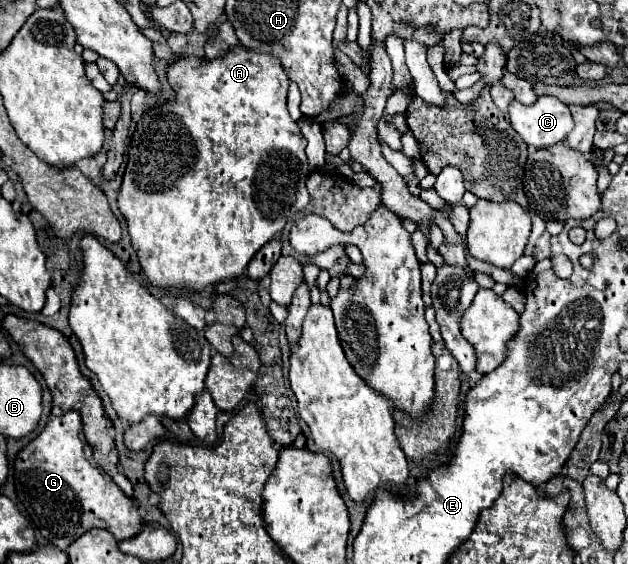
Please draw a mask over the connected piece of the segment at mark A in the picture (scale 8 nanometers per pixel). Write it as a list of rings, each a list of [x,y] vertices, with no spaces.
[[[232,47],[224,59],[214,59],[214,61],[198,59],[198,57],[182,57],[180,61],[176,61],[168,67],[168,79],[176,91],[176,97],[170,103],[156,105],[154,109],[146,111],[144,117],[140,119],[140,123],[134,131],[130,149],[128,149],[128,163],[126,163],[124,181],[122,181],[120,195],[118,195],[118,207],[120,207],[120,213],[126,217],[132,247],[134,247],[138,261],[140,261],[146,277],[150,279],[150,283],[160,289],[190,289],[194,293],[200,293],[214,283],[230,281],[230,279],[236,279],[238,275],[242,275],[246,271],[248,263],[252,261],[252,257],[268,241],[272,241],[276,235],[280,235],[280,231],[284,229],[284,225],[290,219],[294,219],[300,211],[306,209],[306,205],[310,201],[308,189],[306,189],[306,175],[310,175],[310,165],[308,165],[308,157],[304,151],[306,139],[304,139],[298,123],[290,119],[288,109],[286,109],[290,81],[276,57],[272,57],[268,53],[252,51],[246,47]]]

